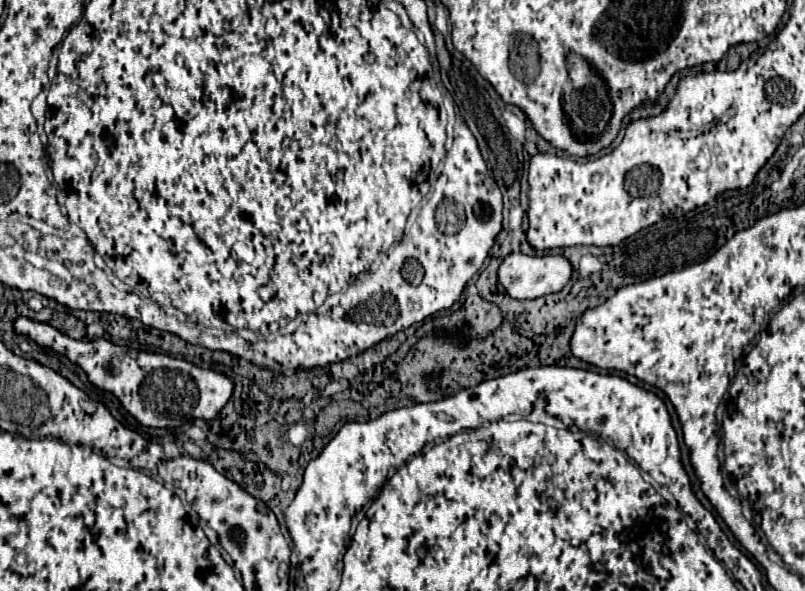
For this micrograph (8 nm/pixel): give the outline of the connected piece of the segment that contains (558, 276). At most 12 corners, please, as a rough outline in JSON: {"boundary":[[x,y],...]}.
{"boundary":[[511,253],[499,283],[515,299],[561,291],[573,267],[563,255]]}

